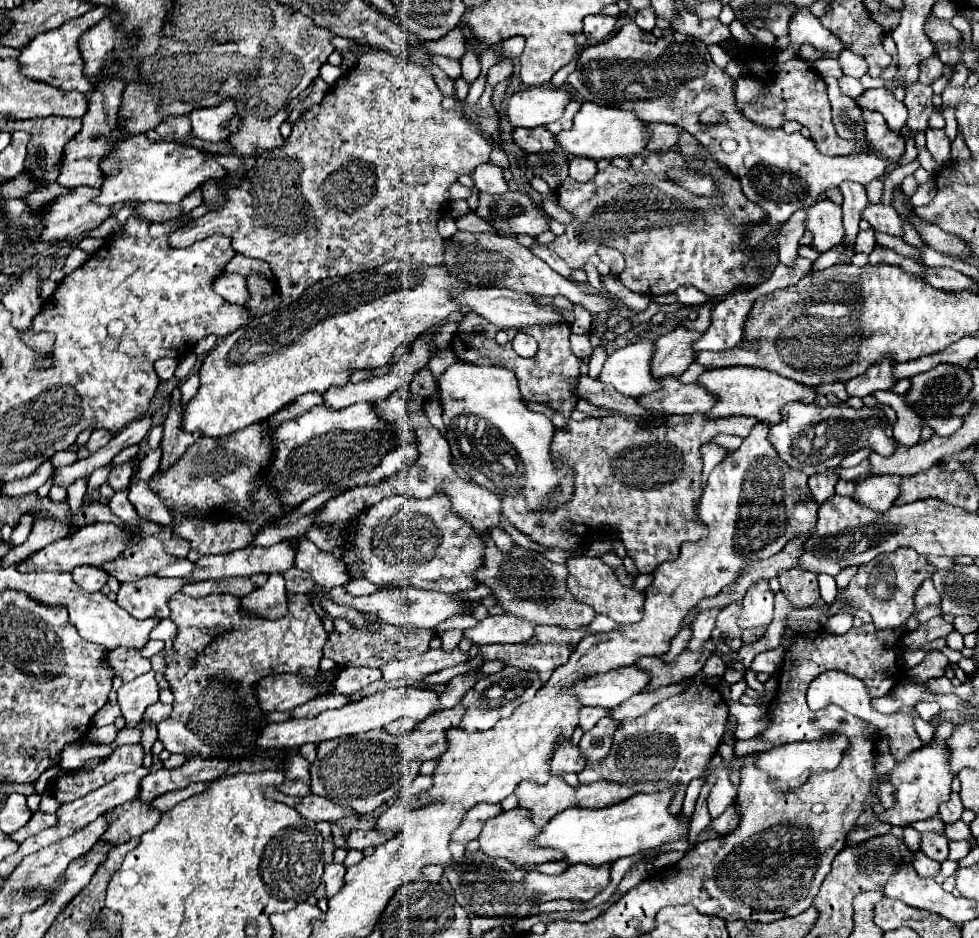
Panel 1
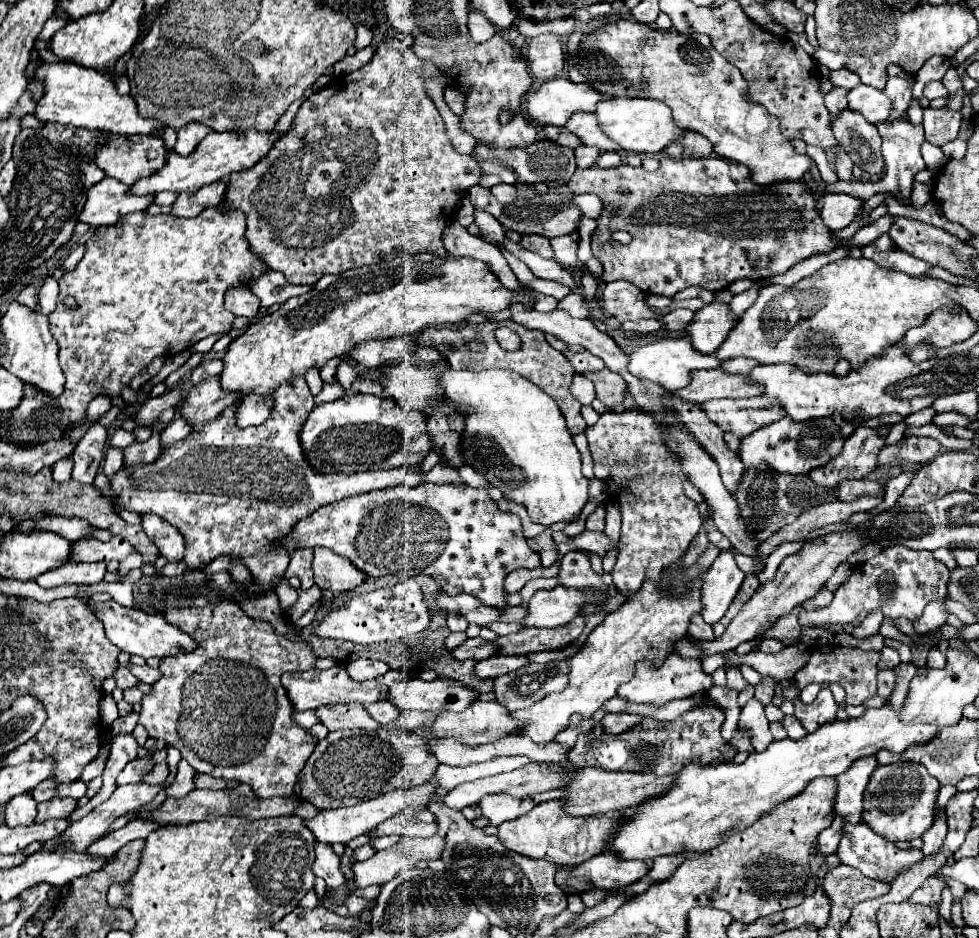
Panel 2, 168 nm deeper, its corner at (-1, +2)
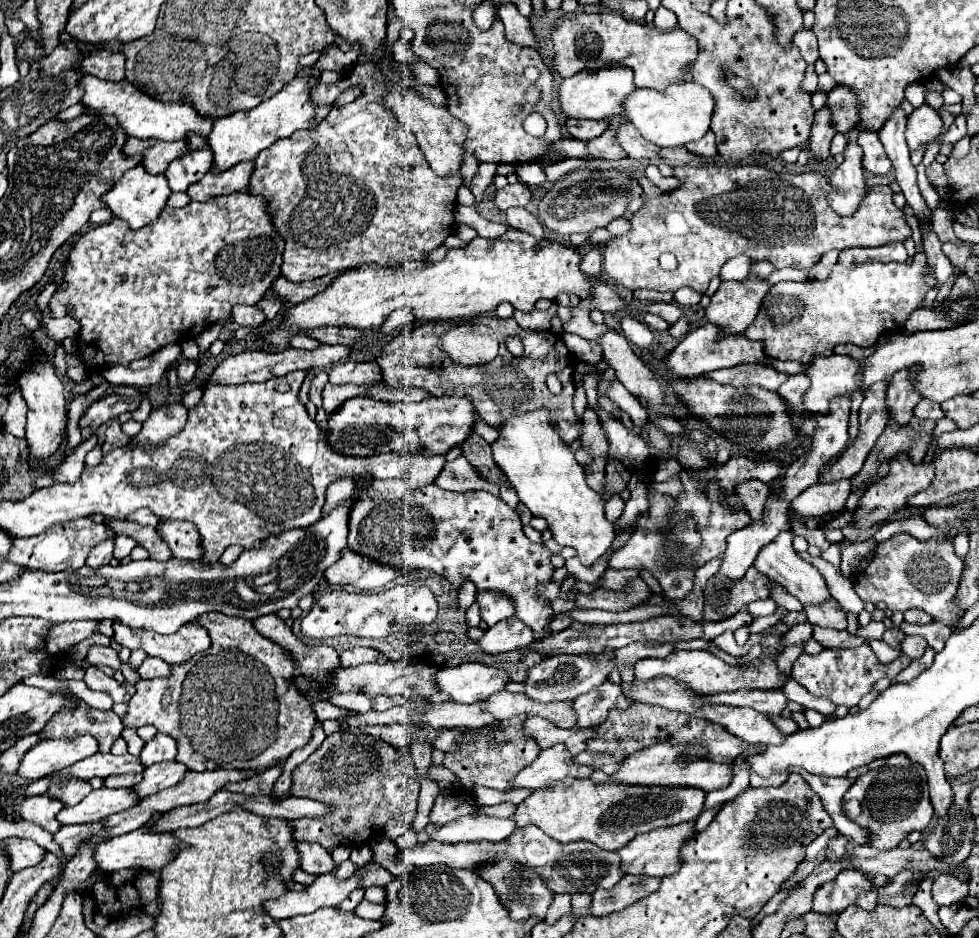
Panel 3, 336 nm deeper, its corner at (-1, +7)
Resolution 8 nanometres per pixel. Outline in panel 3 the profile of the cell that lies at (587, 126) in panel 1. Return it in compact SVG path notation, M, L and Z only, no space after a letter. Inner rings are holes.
M695 82L669 86L665 92L635 90L623 102L623 116L641 132L643 138L661 148L683 146L687 142L699 140L709 130L711 114L713 114L713 98L707 88Z

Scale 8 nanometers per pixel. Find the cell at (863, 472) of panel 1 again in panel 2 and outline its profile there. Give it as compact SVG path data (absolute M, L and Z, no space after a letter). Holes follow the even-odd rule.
M903 437L899 443L889 445L879 453L879 463L883 467L923 465L929 463L939 453L939 449L939 441L931 437Z

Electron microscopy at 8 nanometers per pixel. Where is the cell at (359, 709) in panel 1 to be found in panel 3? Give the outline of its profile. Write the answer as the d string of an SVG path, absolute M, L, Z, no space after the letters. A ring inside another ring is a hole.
M477 662L461 664L457 668L441 668L435 674L435 686L441 694L447 694L451 702L475 704L487 696L503 690L509 682L509 674L503 668L485 666Z

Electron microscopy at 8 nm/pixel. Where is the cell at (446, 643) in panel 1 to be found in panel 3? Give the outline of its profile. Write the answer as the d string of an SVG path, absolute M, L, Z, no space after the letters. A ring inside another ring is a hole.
M467 580L465 586L463 586L463 590L459 590L459 600L457 600L459 608L461 610L467 610L475 602L475 594L477 594L477 588L473 586L473 582Z

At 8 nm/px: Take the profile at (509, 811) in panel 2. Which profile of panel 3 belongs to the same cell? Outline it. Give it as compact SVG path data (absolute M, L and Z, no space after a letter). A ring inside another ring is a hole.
M555 746L549 750L543 750L537 760L527 766L525 770L521 770L515 778L513 778L513 788L511 790L545 790L547 786L553 786L555 782L567 778L567 776L577 776L579 778L587 778L591 774L591 768L587 766L579 766L579 770L575 768L575 764L571 762L573 754L567 754L567 750L563 750L563 746Z

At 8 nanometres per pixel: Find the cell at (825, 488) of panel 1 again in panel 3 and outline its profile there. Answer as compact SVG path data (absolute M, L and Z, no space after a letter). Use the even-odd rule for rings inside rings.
M897 372L891 380L891 386L887 390L887 412L889 412L889 420L895 420L899 426L907 426L909 420L913 418L913 408L919 402L919 394L913 390L911 386L911 376L907 372Z

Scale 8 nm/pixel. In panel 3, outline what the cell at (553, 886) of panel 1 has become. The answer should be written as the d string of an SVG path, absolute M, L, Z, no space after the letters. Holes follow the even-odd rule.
M683 822L679 826L673 828L663 828L663 830L651 830L647 834L637 834L627 846L623 846L621 850L617 850L621 862L619 866L623 866L623 874L647 874L647 876L669 876L675 874L681 858L679 858L679 848L691 838L695 836L695 824L693 822ZM669 852L673 854L673 858L669 856Z

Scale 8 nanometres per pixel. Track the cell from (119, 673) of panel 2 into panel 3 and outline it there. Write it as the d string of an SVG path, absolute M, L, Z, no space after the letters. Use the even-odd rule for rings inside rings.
M93 646L87 654L87 662L93 666L109 666L113 670L121 670L121 658L111 646Z

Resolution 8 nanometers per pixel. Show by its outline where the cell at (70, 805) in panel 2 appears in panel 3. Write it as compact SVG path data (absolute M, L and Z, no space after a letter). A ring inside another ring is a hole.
M69 778L69 780L61 782L61 784L53 784L47 790L49 798L55 798L55 800L63 802L63 806L79 804L89 792L91 792L89 782L83 782L83 780L77 780L77 778Z

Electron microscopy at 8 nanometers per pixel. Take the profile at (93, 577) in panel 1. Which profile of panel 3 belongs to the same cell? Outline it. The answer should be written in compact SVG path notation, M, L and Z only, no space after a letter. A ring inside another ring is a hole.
M105 540L91 550L91 554L87 558L87 566L99 568L103 564L109 564L111 558L113 558L113 540Z

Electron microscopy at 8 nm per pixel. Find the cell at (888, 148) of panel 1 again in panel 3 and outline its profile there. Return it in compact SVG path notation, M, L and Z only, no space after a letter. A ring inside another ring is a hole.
M923 104L923 106L915 108L915 112L907 118L907 128L905 128L909 150L911 152L919 150L923 144L937 138L941 132L941 126L943 126L943 122L931 106Z

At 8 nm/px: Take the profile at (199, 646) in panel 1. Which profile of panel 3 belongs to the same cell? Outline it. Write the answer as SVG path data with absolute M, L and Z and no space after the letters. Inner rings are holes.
M203 614L203 618L195 618L195 624L203 626L213 644L209 650L205 650L203 654L195 654L195 658L187 660L185 664L179 664L179 666L171 666L171 674L167 678L153 678L153 680L139 680L137 682L137 692L135 696L129 700L129 710L127 710L127 716L123 718L123 726L129 726L129 728L139 728L139 726L145 726L145 724L151 724L155 726L159 732L163 734L171 734L175 740L177 740L177 756L175 760L185 764L189 770L195 770L195 772L203 772L203 770L263 770L263 768L273 768L273 766L283 766L285 760L299 748L303 748L305 744L309 744L311 740L311 734L313 734L313 728L317 724L317 718L311 710L311 702L307 702L307 698L303 698L303 694L295 688L293 684L293 676L295 676L295 662L293 658L287 654L287 650L275 642L271 642L269 638L263 638L249 620L245 618L231 618L231 616L225 616L225 614Z

